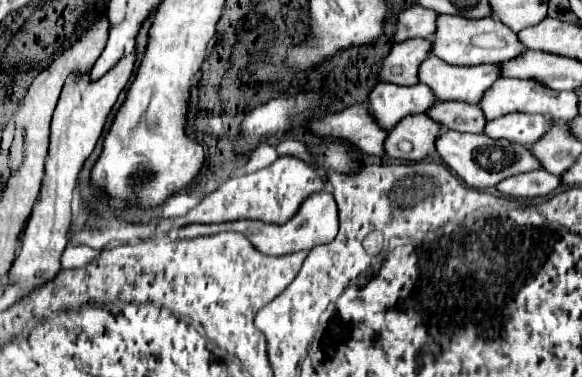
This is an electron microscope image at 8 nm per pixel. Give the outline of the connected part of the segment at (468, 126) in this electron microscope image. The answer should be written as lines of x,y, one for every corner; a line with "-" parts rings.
440,101
428,111
428,115
446,129
460,133
484,133
486,125
480,105
468,105
460,101

